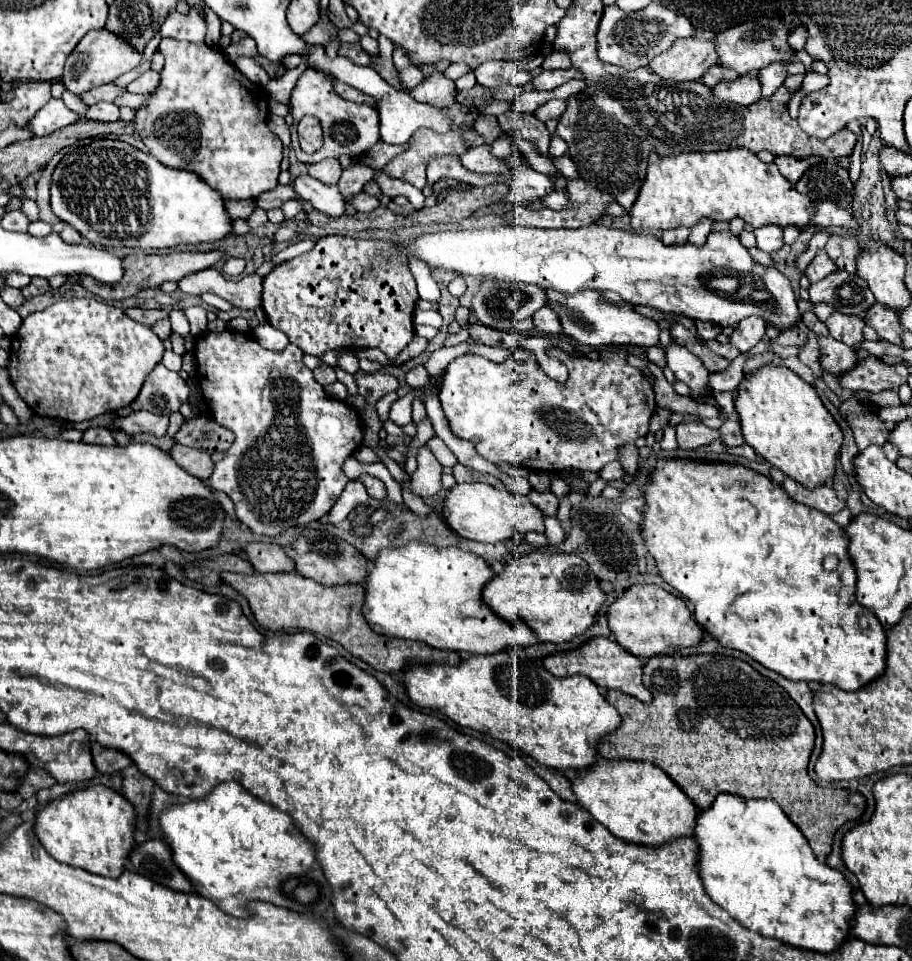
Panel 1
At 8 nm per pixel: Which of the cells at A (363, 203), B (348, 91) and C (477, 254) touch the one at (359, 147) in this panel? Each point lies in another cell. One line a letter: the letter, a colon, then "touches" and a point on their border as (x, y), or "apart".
A: apart
B: touches (344, 98)
C: apart

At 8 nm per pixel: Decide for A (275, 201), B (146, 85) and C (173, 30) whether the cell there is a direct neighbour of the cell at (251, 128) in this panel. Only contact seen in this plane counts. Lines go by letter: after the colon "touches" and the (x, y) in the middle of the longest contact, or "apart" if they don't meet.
A: touches (267, 191)
B: touches (156, 86)
C: touches (182, 40)

